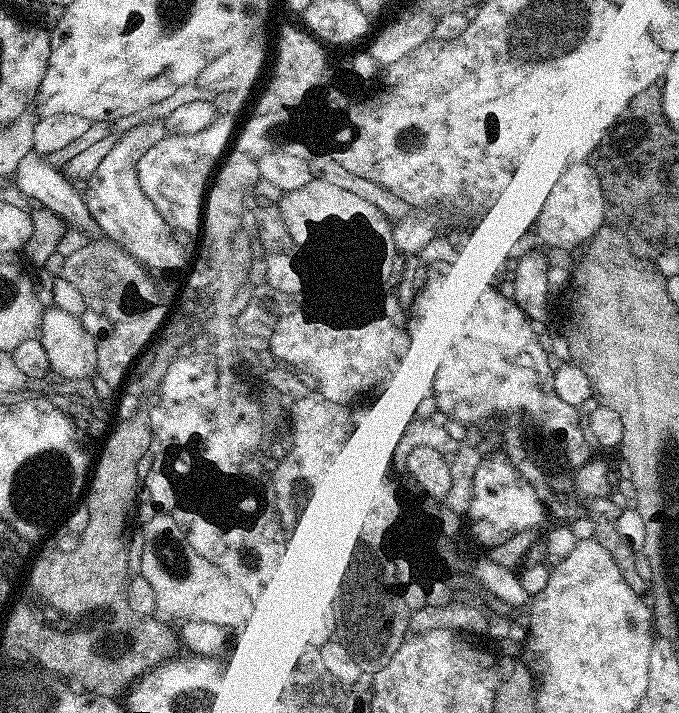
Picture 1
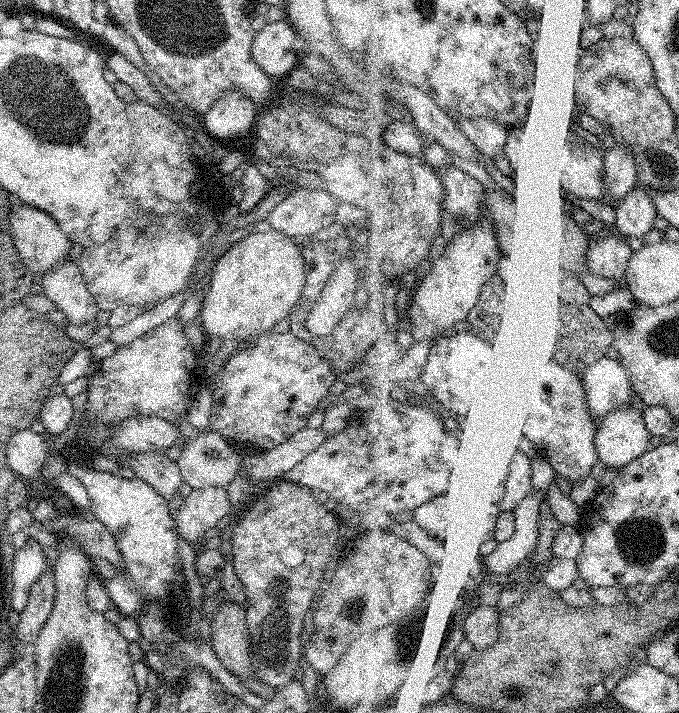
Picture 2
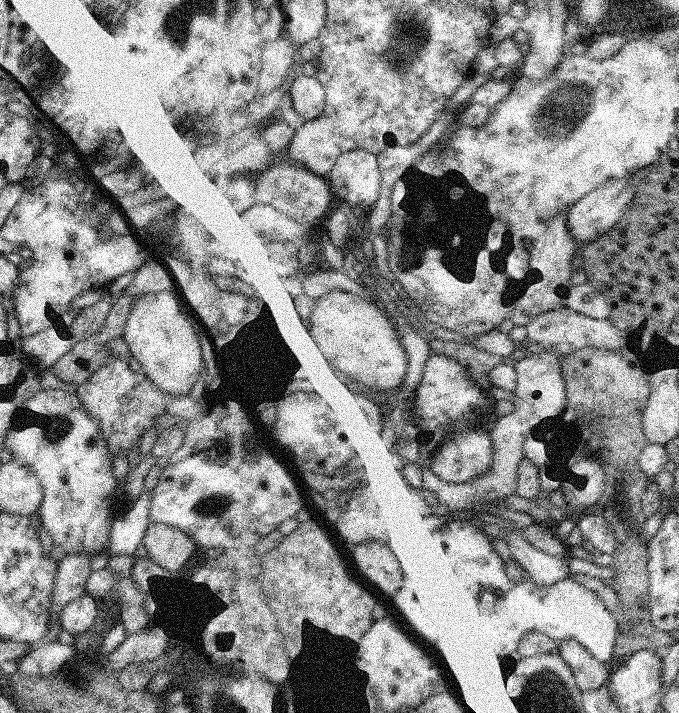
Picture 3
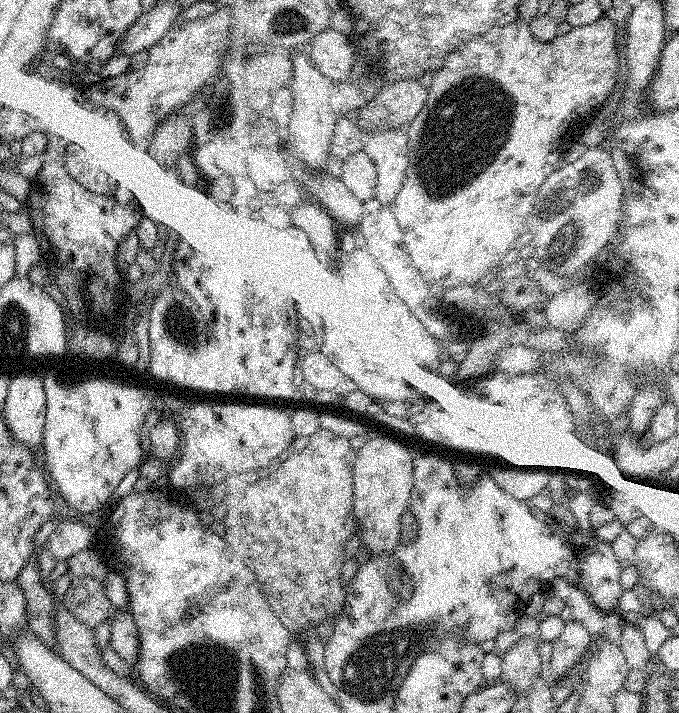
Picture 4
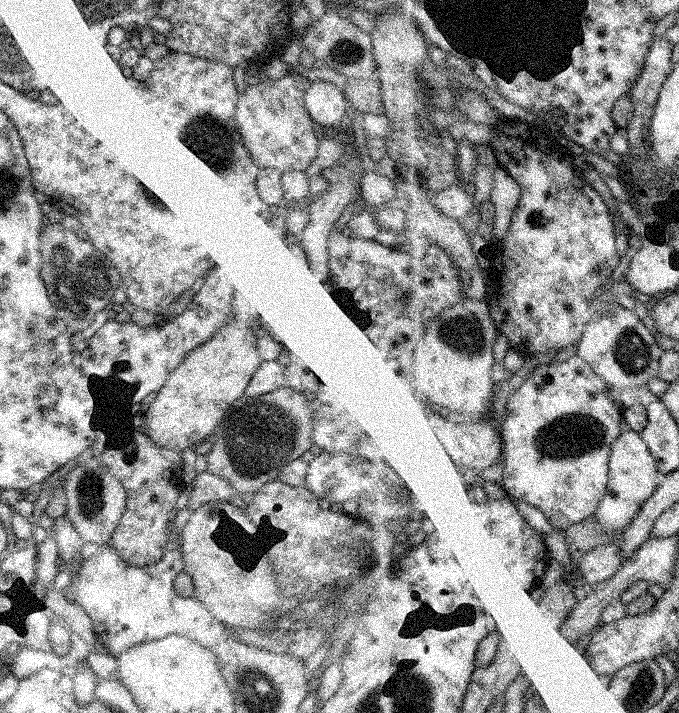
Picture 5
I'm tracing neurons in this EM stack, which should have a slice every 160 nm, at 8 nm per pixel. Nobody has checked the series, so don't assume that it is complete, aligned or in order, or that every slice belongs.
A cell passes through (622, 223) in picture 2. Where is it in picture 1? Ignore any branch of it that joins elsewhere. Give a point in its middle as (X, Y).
(0, 153)

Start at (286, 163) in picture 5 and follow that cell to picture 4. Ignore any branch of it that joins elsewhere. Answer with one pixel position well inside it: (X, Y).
(401, 103)

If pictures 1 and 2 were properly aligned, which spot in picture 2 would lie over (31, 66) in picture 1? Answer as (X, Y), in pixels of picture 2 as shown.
(599, 95)

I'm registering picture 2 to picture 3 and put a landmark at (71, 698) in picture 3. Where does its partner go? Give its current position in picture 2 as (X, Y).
(560, 647)

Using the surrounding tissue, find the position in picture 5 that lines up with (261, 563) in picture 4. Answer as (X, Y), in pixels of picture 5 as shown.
(361, 593)

